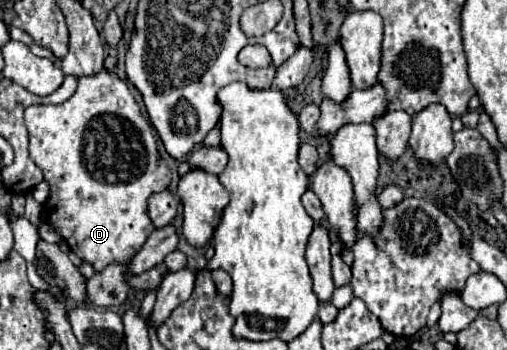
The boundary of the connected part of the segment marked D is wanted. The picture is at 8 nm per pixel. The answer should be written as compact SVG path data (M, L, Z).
M101 70L97 76L89 76L89 78L79 78L79 86L77 92L63 104L57 106L29 106L25 110L25 124L29 130L29 156L33 158L33 162L43 170L45 182L49 184L49 198L43 204L43 222L47 222L53 230L57 230L61 234L61 238L69 244L71 252L75 252L83 262L89 262L95 270L103 270L107 264L111 262L127 262L133 258L133 254L137 254L137 250L141 250L141 246L145 244L145 240L149 238L149 234L153 232L153 222L147 216L147 198L153 192L161 192L169 186L171 180L171 170L165 164L165 160L159 156L157 152L157 142L151 130L151 124L141 116L141 110L135 102L135 98L131 96L127 84L123 80L119 80L113 72L109 70Z

